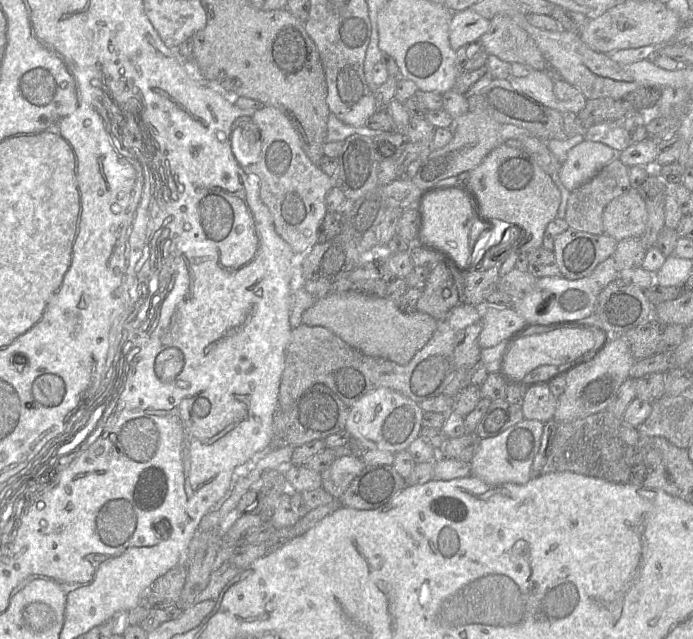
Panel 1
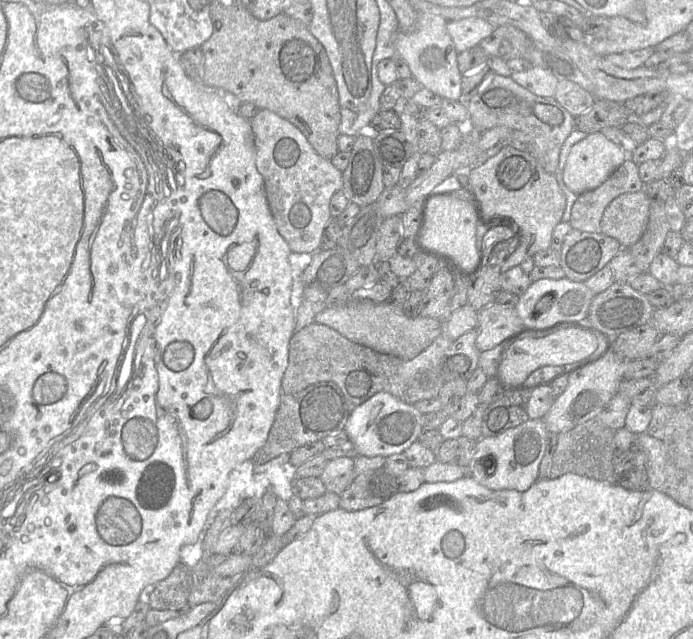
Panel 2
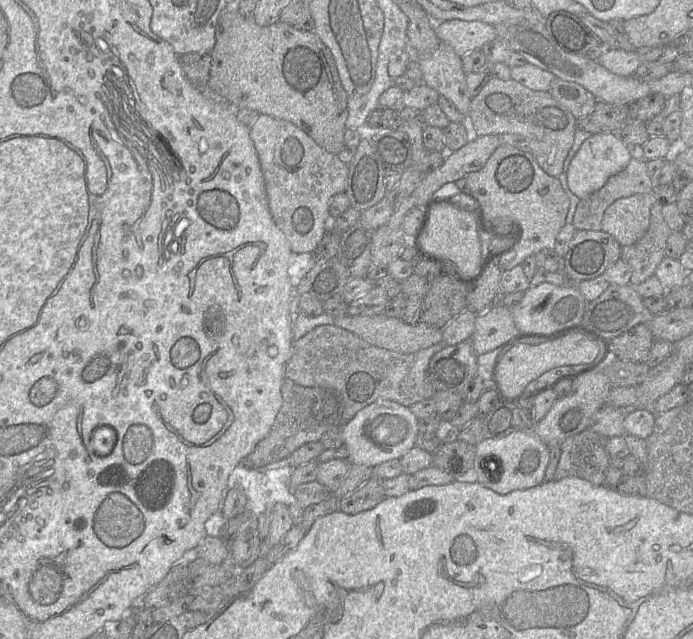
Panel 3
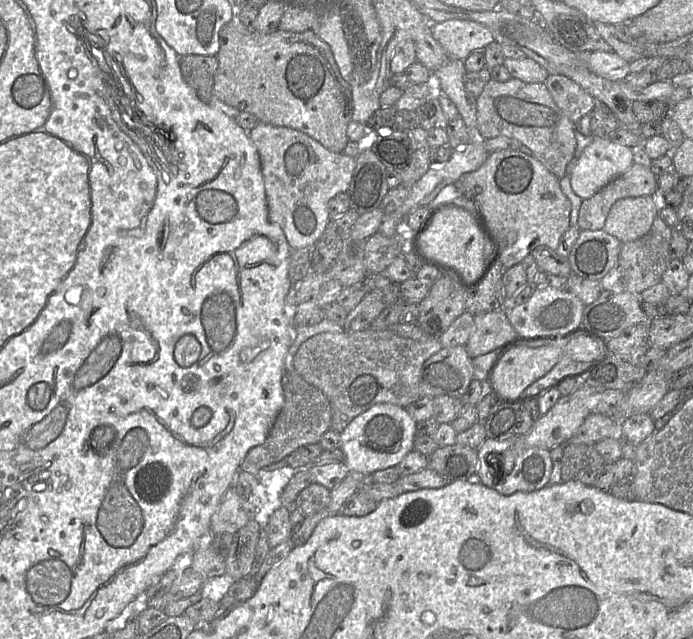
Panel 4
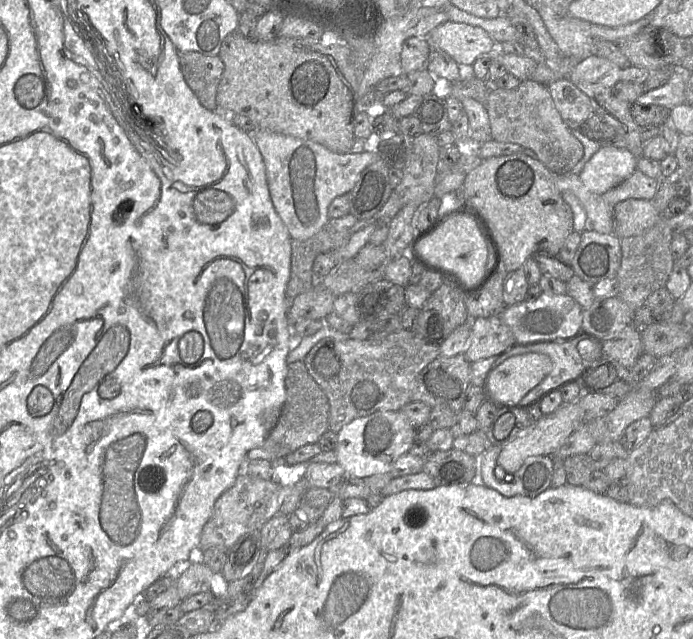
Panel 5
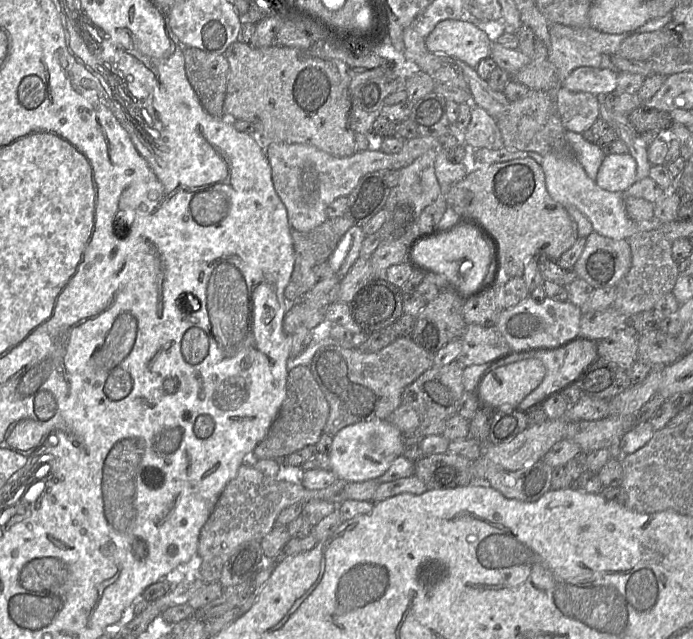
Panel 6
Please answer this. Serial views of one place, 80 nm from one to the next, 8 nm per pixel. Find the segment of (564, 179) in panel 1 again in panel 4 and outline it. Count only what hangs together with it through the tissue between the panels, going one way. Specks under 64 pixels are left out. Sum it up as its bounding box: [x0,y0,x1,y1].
[570,138,633,200]

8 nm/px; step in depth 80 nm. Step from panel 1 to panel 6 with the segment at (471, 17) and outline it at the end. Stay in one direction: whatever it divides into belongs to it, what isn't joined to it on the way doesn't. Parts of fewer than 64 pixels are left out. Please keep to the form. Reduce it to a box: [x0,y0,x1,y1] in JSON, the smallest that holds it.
[425,19,493,68]

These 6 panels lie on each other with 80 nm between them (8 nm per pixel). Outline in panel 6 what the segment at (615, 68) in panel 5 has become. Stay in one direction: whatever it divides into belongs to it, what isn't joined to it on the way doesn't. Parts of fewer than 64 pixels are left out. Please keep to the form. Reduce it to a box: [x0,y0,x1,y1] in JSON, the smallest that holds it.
[561,67,618,97]

